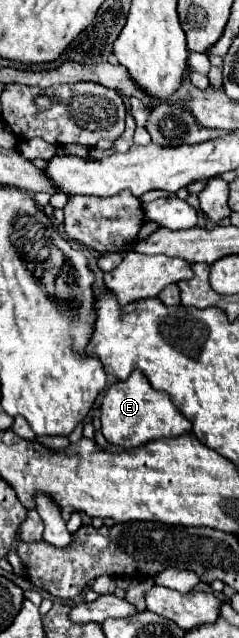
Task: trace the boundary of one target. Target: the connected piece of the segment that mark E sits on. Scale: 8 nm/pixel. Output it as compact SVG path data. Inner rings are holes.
M135 369L129 379L117 381L107 387L107 393L100 404L101 431L105 439L113 445L121 445L125 449L139 447L147 441L161 437L177 437L191 431L191 423L179 413L179 409L171 403L169 395L163 391L155 391L147 377Z

